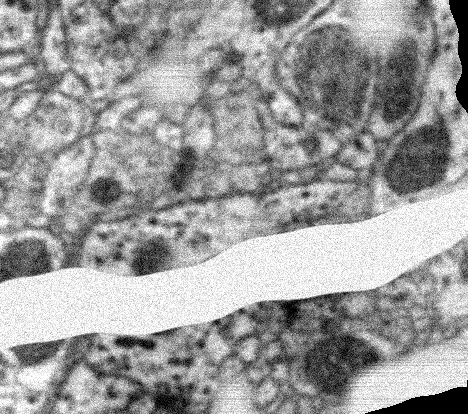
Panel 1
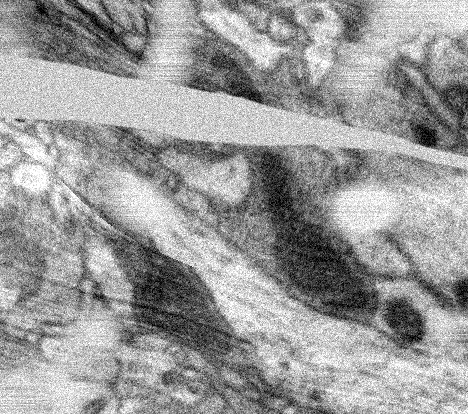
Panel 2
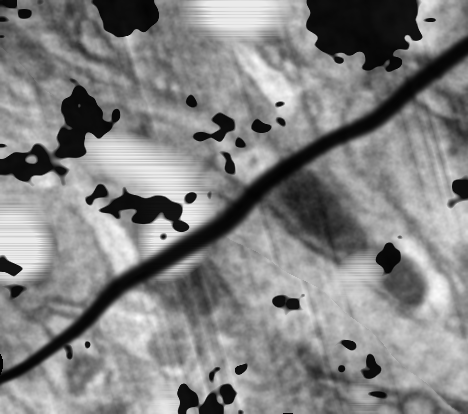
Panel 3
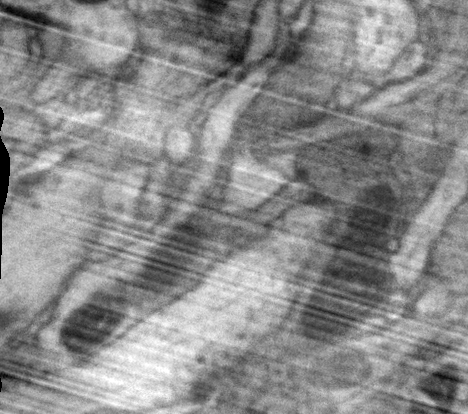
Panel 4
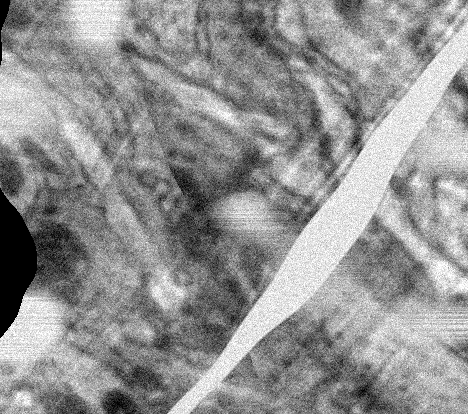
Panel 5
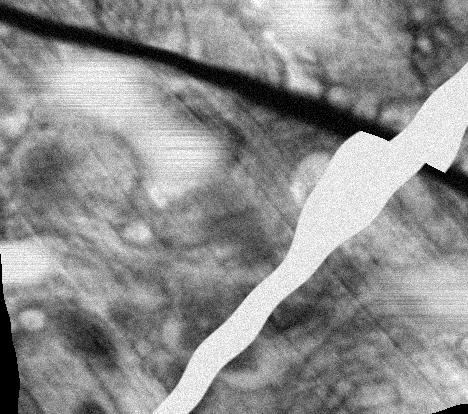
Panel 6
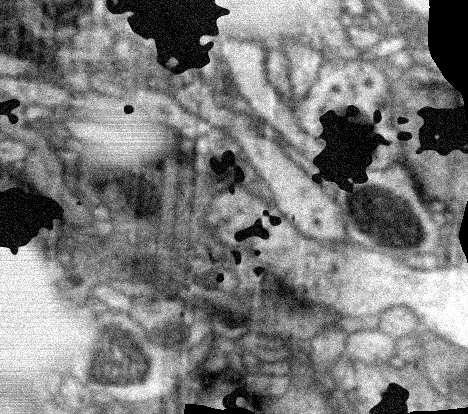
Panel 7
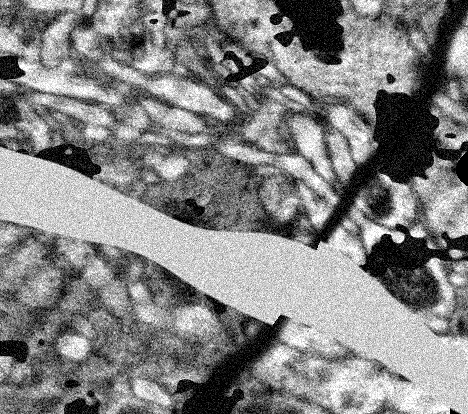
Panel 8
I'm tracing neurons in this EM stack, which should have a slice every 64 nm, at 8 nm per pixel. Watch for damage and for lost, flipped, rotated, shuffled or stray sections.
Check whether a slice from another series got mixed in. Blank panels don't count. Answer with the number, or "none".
1

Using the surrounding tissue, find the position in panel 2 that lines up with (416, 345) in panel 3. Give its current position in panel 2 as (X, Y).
(416, 371)

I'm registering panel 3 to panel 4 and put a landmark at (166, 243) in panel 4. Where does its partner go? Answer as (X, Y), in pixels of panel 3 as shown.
(319, 191)

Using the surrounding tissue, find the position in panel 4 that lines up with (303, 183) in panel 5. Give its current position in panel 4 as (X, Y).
(246, 197)

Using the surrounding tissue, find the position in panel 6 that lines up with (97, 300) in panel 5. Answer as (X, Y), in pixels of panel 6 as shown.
(89, 207)

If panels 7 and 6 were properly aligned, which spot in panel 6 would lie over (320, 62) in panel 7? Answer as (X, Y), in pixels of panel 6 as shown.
(384, 98)

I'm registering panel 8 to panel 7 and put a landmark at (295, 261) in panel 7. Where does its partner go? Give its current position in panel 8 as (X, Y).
(274, 364)

